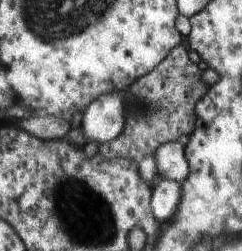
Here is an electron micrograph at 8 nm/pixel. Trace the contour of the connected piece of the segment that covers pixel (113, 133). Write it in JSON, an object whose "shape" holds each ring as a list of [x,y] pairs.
{"shape":[[[124,90],[104,94],[84,110],[77,133],[82,132],[87,143],[96,142],[100,145],[123,134],[126,120],[124,120],[122,92]]]}

